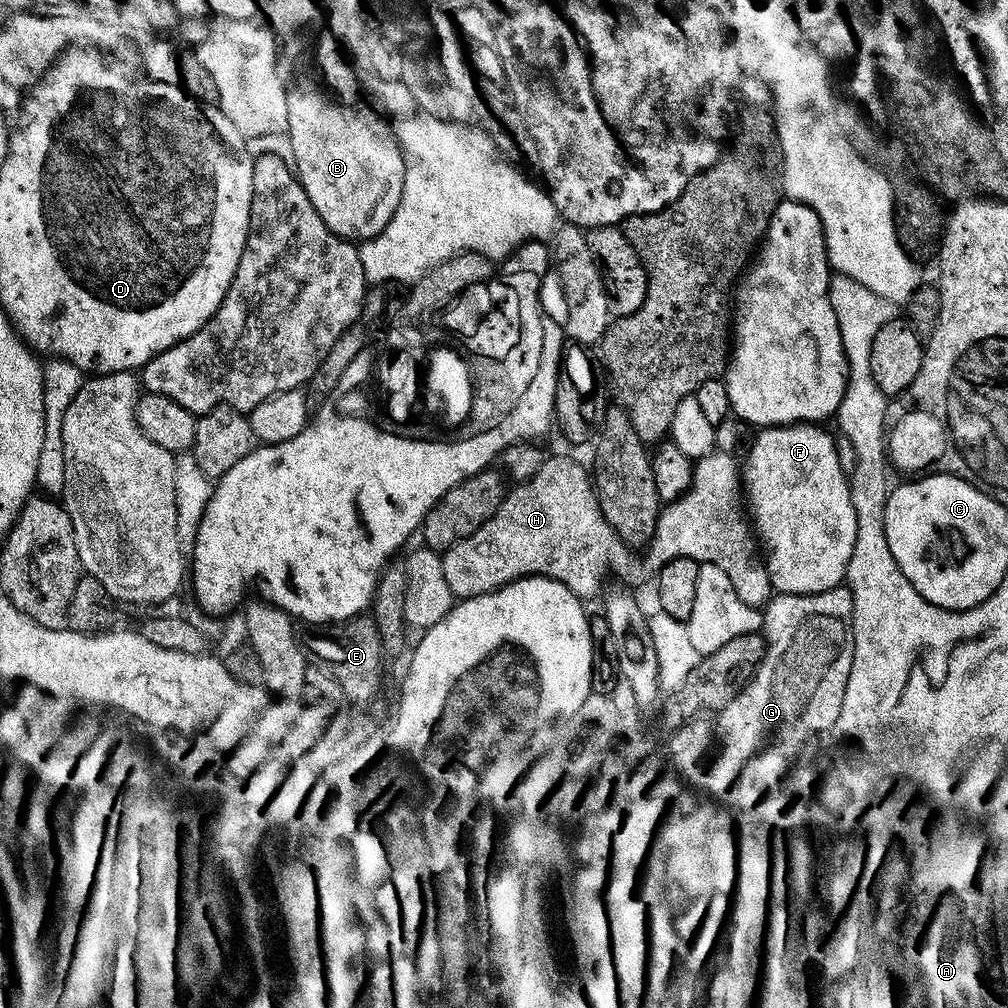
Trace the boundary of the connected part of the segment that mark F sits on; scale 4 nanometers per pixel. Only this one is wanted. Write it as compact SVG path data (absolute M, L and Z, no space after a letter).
M782 424L761 427L755 433L747 457L742 464L742 488L746 493L747 507L750 509L750 520L754 525L755 535L762 545L763 555L766 557L768 577L777 593L814 594L841 587L848 574L850 554L854 554L854 538L858 534L858 522L854 518L854 502L850 502L850 480L846 475L846 468L840 465L840 456L836 453L836 444L832 441L831 434L823 432L822 429L823 427L815 424Z

